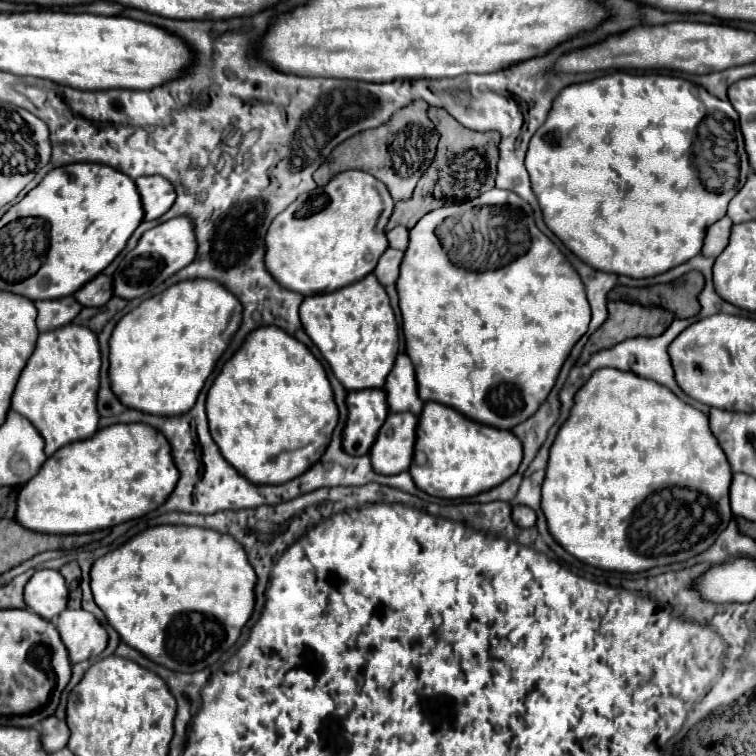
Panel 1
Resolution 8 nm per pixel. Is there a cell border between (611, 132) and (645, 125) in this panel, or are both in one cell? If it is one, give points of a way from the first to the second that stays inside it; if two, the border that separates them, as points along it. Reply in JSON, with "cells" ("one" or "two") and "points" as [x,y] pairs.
{"cells":"one","points":[[628,127]]}

